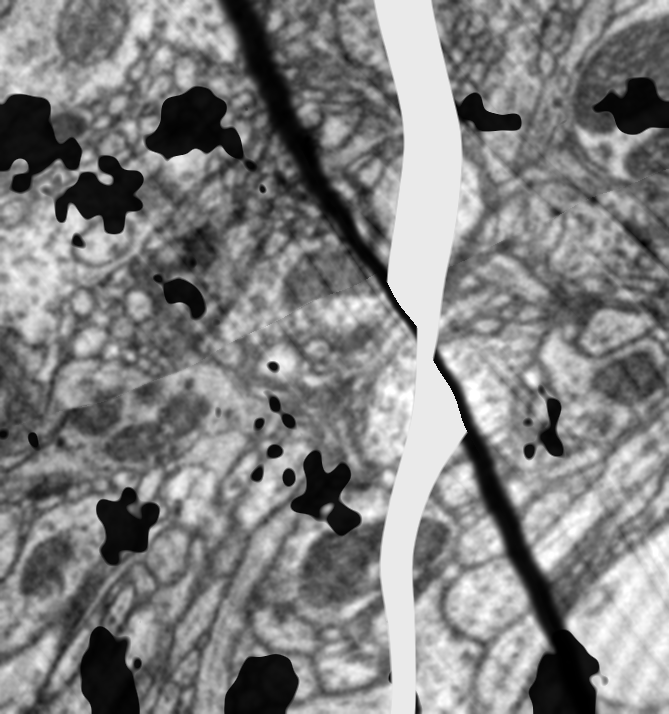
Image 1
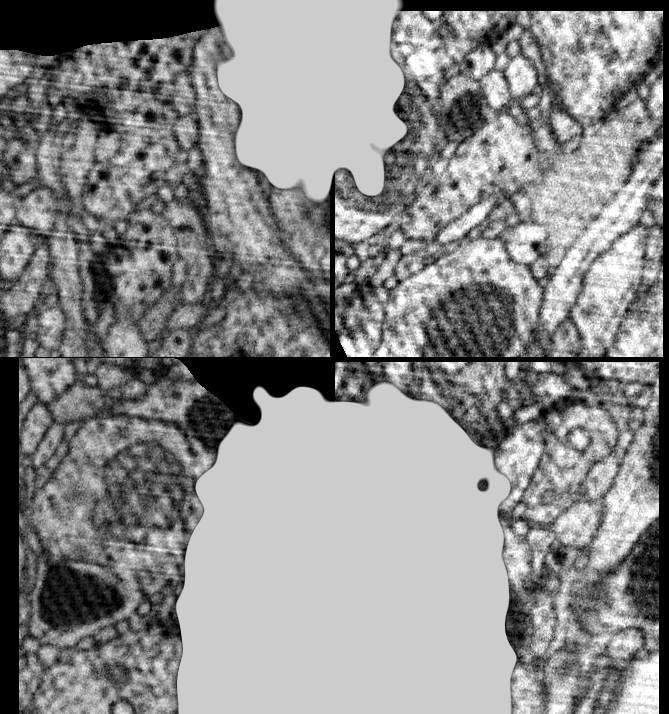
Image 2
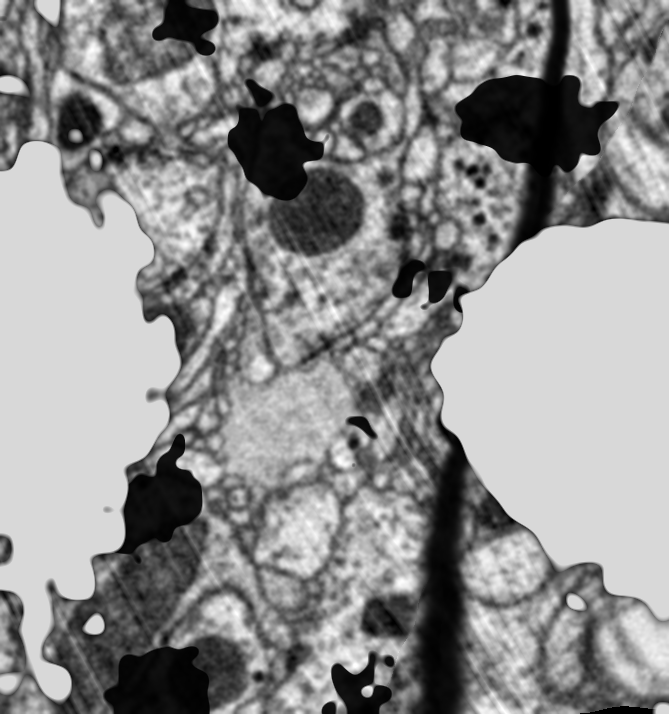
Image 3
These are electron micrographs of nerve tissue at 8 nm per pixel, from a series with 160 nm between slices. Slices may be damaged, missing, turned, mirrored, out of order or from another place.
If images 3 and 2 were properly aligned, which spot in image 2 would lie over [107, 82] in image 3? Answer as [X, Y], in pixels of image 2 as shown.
[81, 567]

